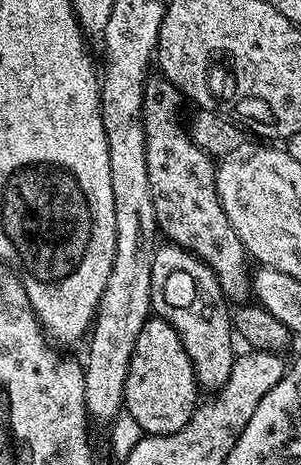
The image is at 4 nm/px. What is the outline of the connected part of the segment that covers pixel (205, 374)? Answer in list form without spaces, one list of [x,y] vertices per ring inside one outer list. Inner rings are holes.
[[[163,245],[156,249],[151,265],[151,308],[154,317],[165,319],[177,336],[181,336],[181,344],[185,344],[185,352],[193,364],[200,387],[204,391],[211,390],[207,392],[218,392],[225,380],[229,380],[229,372],[233,372],[237,357],[229,300],[223,294],[219,277],[196,254],[183,246]]]

